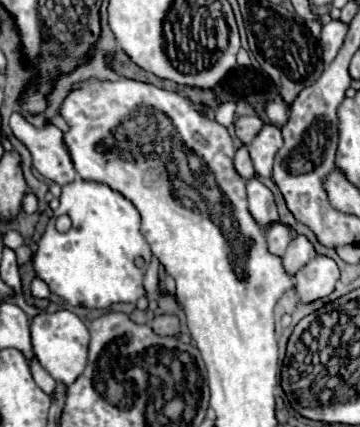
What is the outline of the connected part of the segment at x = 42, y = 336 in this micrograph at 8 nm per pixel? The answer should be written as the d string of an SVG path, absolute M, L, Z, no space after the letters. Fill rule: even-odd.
M59 310L59 312L41 312L33 318L31 322L31 340L33 340L33 350L41 366L57 380L63 384L73 384L85 370L87 364L87 346L89 346L89 330L87 326L69 310Z

